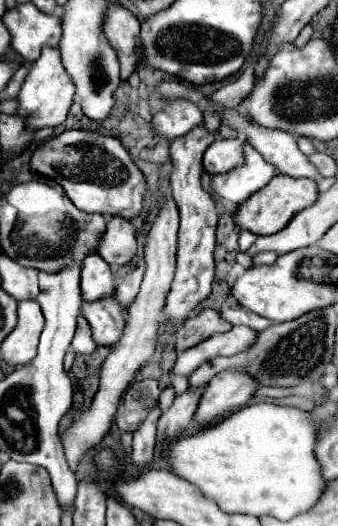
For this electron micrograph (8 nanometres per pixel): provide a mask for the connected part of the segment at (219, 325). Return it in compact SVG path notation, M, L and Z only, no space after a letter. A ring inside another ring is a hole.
M203 309L199 315L187 319L183 327L177 331L175 347L177 351L195 347L203 339L211 337L213 333L225 333L231 329L231 323L227 323L215 309Z

